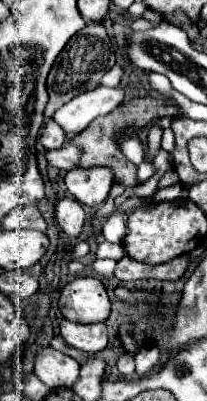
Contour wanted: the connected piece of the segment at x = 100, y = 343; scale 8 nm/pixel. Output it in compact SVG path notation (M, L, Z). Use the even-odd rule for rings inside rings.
M63 319L61 321L61 337L69 347L87 351L87 353L97 353L107 347L109 343L109 333L105 323L73 323Z

